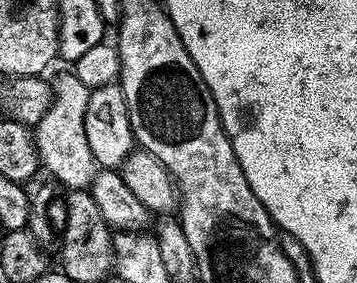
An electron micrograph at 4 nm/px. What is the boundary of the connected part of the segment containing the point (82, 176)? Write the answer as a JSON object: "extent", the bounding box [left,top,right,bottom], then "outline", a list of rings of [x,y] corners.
{"extent":[35,69,99,191],"outline":[[[69,69],[56,80],[52,80],[53,103],[43,113],[43,117],[35,124],[35,142],[37,156],[41,159],[41,167],[49,170],[69,191],[80,191],[88,188],[93,182],[99,168],[93,159],[91,145],[87,145],[85,114],[90,89]]]}

